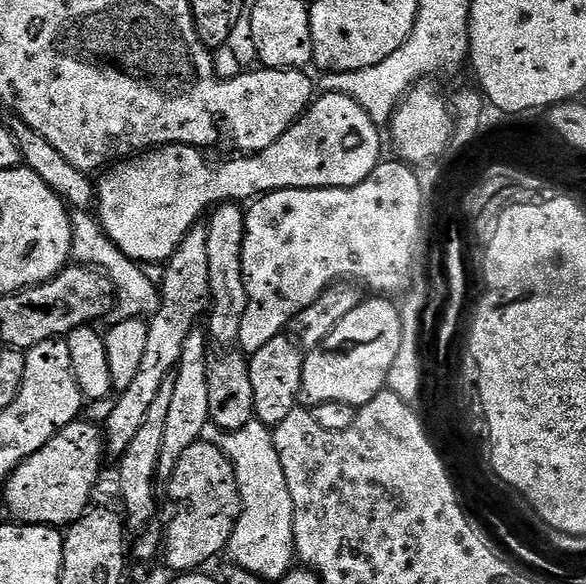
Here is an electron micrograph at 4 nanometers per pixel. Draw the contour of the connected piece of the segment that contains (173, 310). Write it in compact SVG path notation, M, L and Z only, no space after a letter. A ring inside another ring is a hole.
M208 224L194 225L193 230L183 239L183 243L179 243L175 255L164 262L165 274L159 277L161 302L149 321L147 347L139 372L135 374L131 387L120 390L118 397L121 398L114 403L109 418L103 421L105 447L110 458L120 459L127 451L127 447L131 447L135 434L139 432L139 427L143 427L143 419L147 419L147 411L155 395L159 395L159 387L163 387L163 379L167 379L167 375L174 373L180 363L180 355L187 335L198 328L200 321L197 320L200 317L202 320L206 316L211 304L209 299L211 274L207 255L208 230Z

